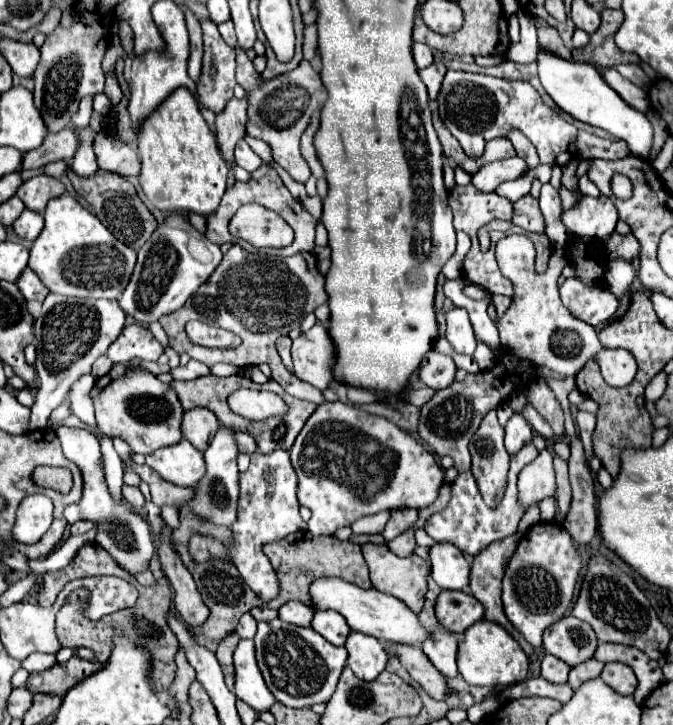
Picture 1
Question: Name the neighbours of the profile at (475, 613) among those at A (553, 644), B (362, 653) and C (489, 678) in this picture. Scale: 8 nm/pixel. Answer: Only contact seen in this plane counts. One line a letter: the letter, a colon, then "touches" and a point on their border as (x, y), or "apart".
A: apart
B: apart
C: touches (470, 625)

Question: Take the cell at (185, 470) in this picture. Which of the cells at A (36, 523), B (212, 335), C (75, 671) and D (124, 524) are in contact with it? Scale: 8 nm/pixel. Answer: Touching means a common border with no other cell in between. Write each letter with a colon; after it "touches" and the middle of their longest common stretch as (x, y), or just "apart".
A: apart
B: apart
C: apart
D: apart

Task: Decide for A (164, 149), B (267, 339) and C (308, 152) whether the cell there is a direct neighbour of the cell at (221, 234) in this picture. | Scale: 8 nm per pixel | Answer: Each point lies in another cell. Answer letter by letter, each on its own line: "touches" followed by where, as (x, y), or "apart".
A: touches (220, 200)
B: touches (292, 255)
C: apart

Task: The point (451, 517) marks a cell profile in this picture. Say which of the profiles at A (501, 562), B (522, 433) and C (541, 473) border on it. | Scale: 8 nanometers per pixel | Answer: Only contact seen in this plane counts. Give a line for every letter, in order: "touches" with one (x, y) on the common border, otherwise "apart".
A: touches (492, 542)
B: touches (520, 448)
C: touches (517, 480)

